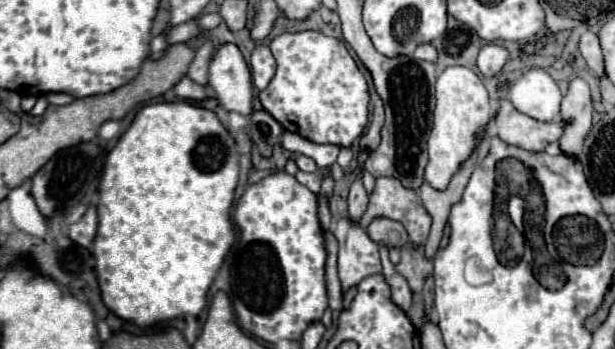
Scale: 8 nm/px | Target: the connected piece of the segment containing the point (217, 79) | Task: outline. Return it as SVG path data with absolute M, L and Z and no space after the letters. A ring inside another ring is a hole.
M221 44L215 48L209 64L209 84L213 86L217 100L225 110L245 116L251 112L251 72L235 44Z

